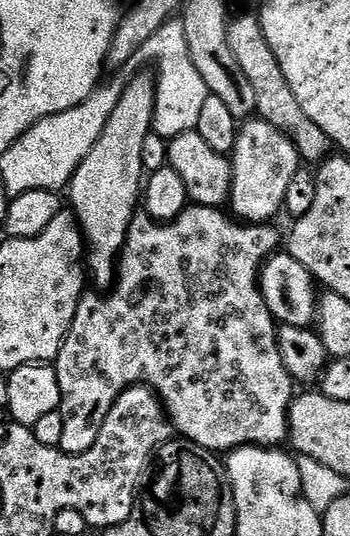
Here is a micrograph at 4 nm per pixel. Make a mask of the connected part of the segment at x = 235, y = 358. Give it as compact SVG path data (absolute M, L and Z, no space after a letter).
M187 207L181 214L179 214L174 221L168 221L166 223L158 223L149 216L148 213L141 211L134 216L131 227L127 231L127 239L125 240L125 252L123 254L123 268L118 272L117 279L115 282L115 288L108 295L102 295L97 291L86 292L85 296L81 298L79 307L75 311L75 319L71 323L71 327L67 331L65 341L61 345L61 350L57 356L55 362L55 368L57 371L57 378L59 379L59 391L61 392L61 407L60 414L63 419L63 439L59 449L67 454L79 454L86 452L95 443L95 439L99 439L99 431L103 427L103 423L107 419L107 415L111 411L111 407L115 407L115 403L119 399L119 395L123 395L125 391L133 388L134 385L147 385L154 393L157 394L161 399L162 405L165 406L165 415L169 418L169 424L174 430L177 429L186 437L186 442L192 443L198 449L208 449L211 453L218 455L228 454L230 451L235 449L241 449L244 445L256 445L259 449L272 449L274 447L281 447L286 444L289 436L289 409L293 405L293 399L295 396L295 382L293 376L289 374L289 368L283 363L283 355L279 351L279 343L277 342L277 331L279 328L278 322L273 320L271 311L267 307L267 303L263 299L261 294L261 266L265 264L275 253L278 252L279 246L282 244L283 237L276 233L272 228L274 227L269 223L242 223L234 219L228 212L222 211L220 208L207 209L204 207Z

